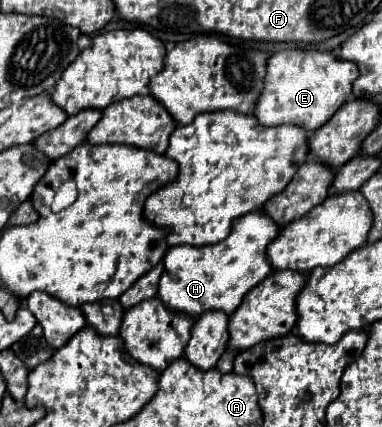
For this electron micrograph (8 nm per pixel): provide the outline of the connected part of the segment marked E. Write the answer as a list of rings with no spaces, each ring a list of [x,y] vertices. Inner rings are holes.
[[[307,46],[281,50],[269,58],[265,88],[253,114],[263,126],[299,124],[313,132],[321,128],[341,108],[341,104],[351,98],[351,88],[357,76],[357,64],[349,60],[337,60],[333,52],[321,52]]]

